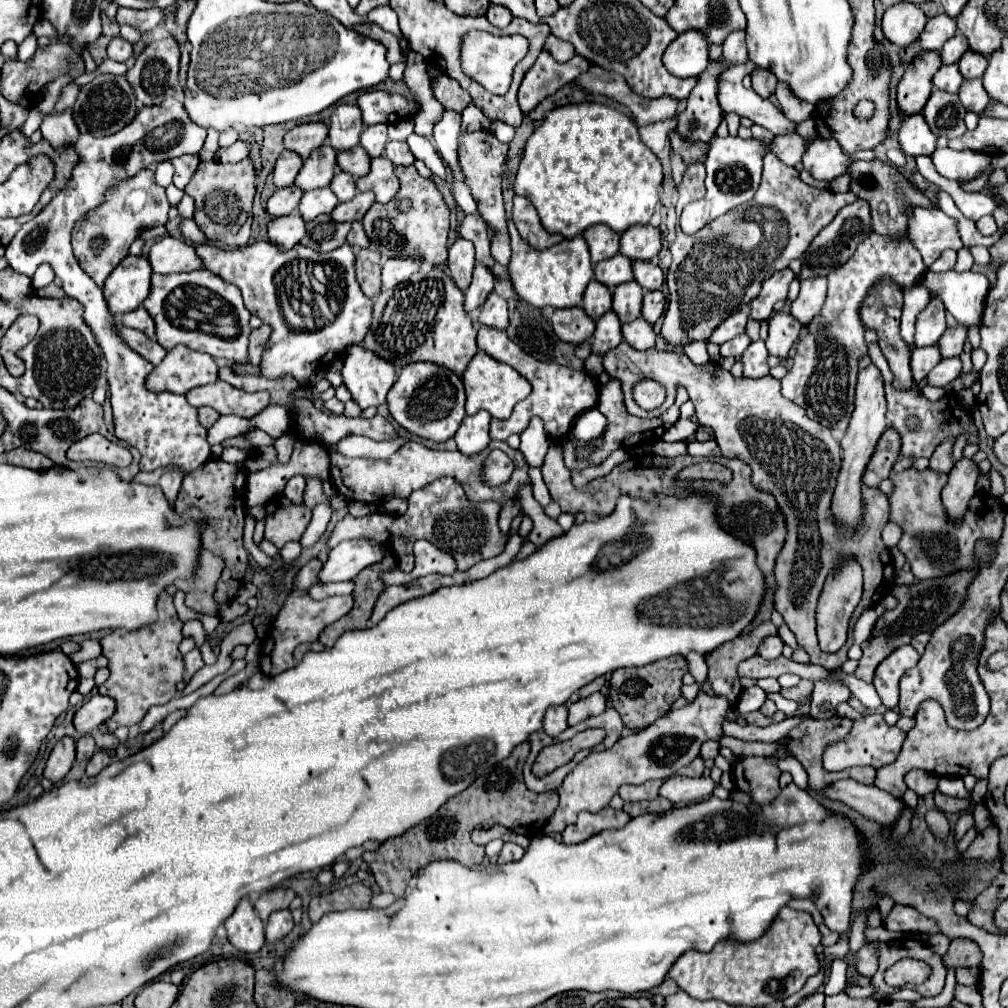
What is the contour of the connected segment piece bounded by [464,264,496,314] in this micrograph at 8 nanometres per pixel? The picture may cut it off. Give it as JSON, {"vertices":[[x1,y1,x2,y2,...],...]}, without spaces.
{"vertices":[[476,264,474,278,472,278,470,288,466,290,466,302,464,302,464,310,468,314,472,314,474,310,478,310,484,304,484,300,488,298,488,294,494,288,494,282,496,282,494,274,486,266]]}

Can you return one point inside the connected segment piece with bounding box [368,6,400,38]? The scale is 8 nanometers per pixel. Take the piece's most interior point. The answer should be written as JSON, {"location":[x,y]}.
{"location":[384,16]}

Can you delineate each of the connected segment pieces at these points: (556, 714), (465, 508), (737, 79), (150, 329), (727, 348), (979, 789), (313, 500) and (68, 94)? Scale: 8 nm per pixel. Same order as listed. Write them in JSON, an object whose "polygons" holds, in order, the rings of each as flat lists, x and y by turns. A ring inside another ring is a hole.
{"polygons":[[[554,706,548,708,544,714,544,732,552,738,556,738,560,732,568,728,566,724,566,706]],[[440,478,432,484,428,484,426,488,412,492,410,496,410,506,408,512,402,516,390,516,390,514,368,514,362,518,354,518,354,516,344,516,334,532,328,538,328,548,338,546,342,540,358,540,358,538,388,538,392,542,392,548,400,560,400,568,404,572,410,572,414,568,414,554,412,554,412,544,418,538,428,540,430,544,442,548,448,552,448,548,452,548,454,560,458,564,458,570,468,570,470,566,494,558,498,556,510,534,502,534,498,528,498,512,500,512,500,504,494,502,480,502,480,504,472,504,462,486,454,480,454,478],[454,548,468,548,468,550,454,550]],[[752,62,726,68,718,80,718,104,724,112,736,112,738,116,748,116,756,124,768,128,774,136,790,134,796,124,790,122,770,100,760,98,754,90,742,86,742,78,750,74,756,66]],[[136,308,124,316,120,316,120,322,126,326,126,328,134,328,134,330,140,330,144,332,150,340,154,340,154,320,152,316,146,312,146,308]],[[740,334,740,336,736,336,736,338,728,340,728,342,724,342,724,344,720,346,720,354,722,354,724,358,726,358,726,356,740,358,740,354,748,348,748,344,750,344,750,338,748,338,746,334]],[[978,780,976,782,976,785,971,793,972,804,967,810,968,813,973,814,976,805,980,804,983,801,984,796,987,792,987,784,987,780]],[[308,478,308,486,304,492,304,504,308,508,314,508,316,504,330,504,330,500,322,492,322,482,316,478]],[[68,85,62,90,62,94,58,103,55,106,55,111,62,112,68,108,73,108,77,96,82,89,82,86]]]}

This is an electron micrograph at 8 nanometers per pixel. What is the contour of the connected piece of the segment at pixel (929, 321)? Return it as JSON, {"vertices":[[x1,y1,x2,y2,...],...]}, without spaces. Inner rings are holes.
{"vertices":[[934,298,924,312,920,312,916,320,916,334,914,334,914,344,916,348,924,346,934,346,938,344,940,336,946,330,946,318,944,318,944,304]]}

